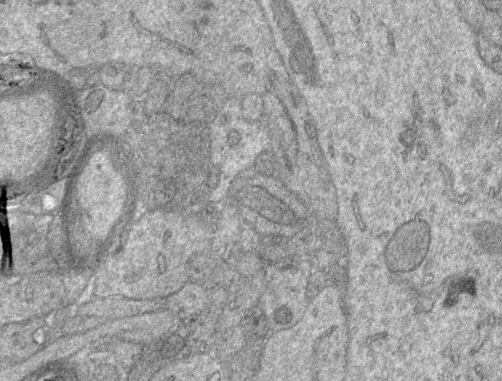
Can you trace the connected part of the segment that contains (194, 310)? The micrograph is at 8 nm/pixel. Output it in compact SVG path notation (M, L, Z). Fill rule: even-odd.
M192 281L166 298L166 309L180 320L200 314L207 306L208 296L204 286Z

